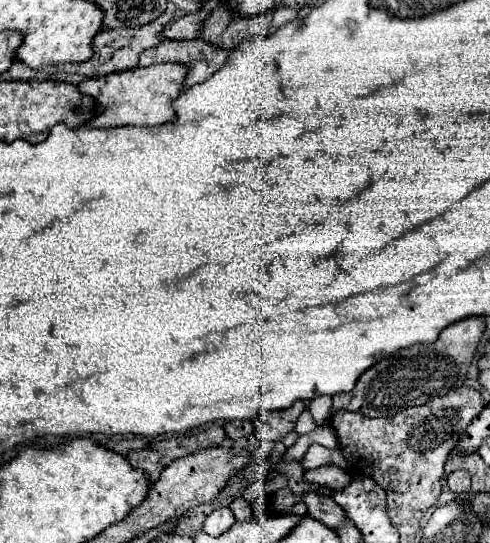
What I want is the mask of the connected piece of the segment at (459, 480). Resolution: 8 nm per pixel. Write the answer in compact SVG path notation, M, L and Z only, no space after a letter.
M453 471L447 475L447 483L451 487L451 491L455 495L461 495L465 491L469 491L469 485L471 485L471 477L467 471Z

